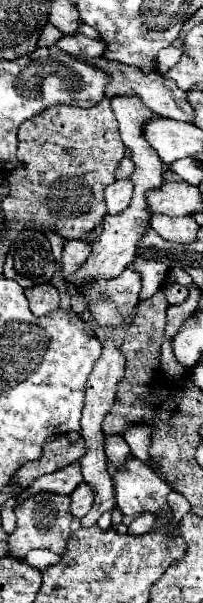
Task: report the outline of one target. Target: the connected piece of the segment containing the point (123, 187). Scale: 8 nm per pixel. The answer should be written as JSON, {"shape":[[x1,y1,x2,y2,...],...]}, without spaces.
{"shape":[[117,179,113,185,105,189,105,203,107,203,107,213,117,215,129,207,133,195,133,181,131,179]]}

